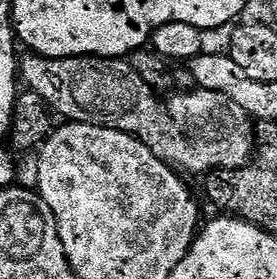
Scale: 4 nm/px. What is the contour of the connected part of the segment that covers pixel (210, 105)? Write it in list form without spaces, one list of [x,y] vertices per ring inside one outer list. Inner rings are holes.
[[[27,51],[20,60],[20,80],[29,91],[40,94],[55,113],[76,124],[91,124],[101,128],[111,128],[136,137],[144,146],[156,154],[171,168],[186,172],[209,174],[219,170],[244,168],[250,163],[256,151],[256,124],[246,113],[240,102],[232,102],[228,94],[213,92],[207,88],[195,87],[194,92],[183,96],[171,95],[165,104],[163,97],[154,91],[133,66],[129,59],[112,56],[69,56],[67,60],[57,60],[47,56],[37,56]]]

